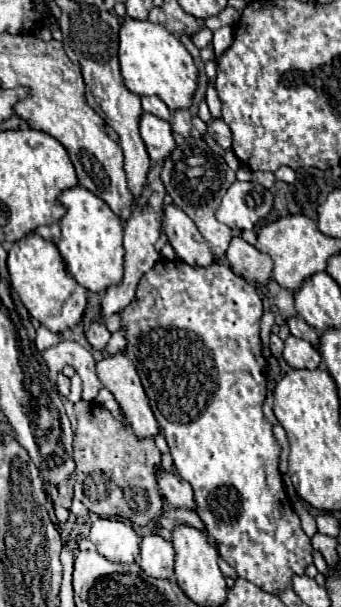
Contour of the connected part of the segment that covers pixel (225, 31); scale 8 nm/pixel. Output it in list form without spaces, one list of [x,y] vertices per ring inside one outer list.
[[[223,26],[213,32],[213,48],[215,48],[215,58],[223,56],[223,52],[231,46],[233,40],[233,26]]]

